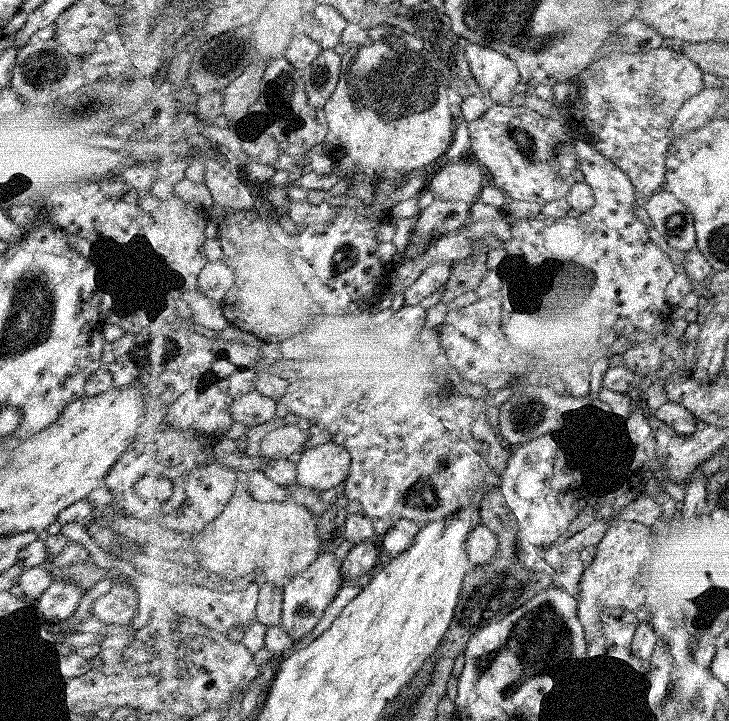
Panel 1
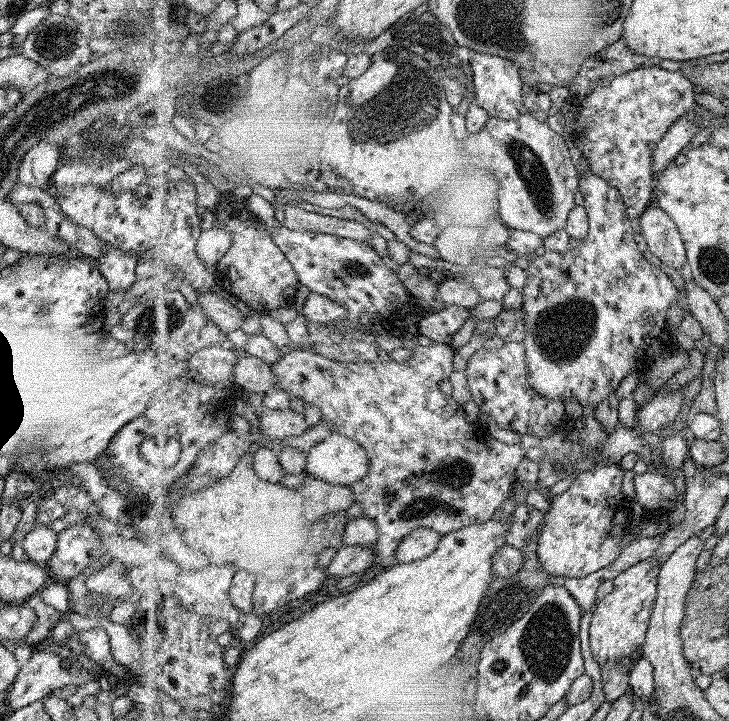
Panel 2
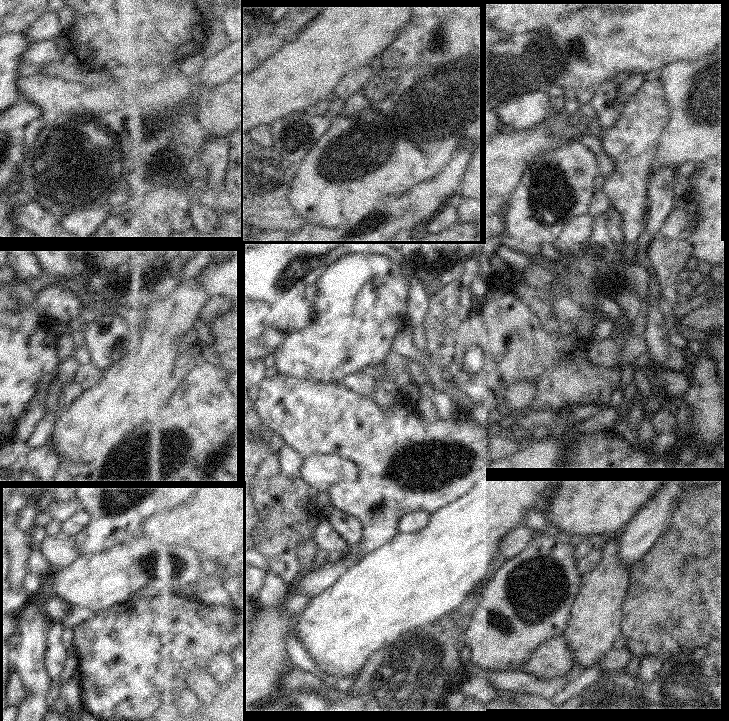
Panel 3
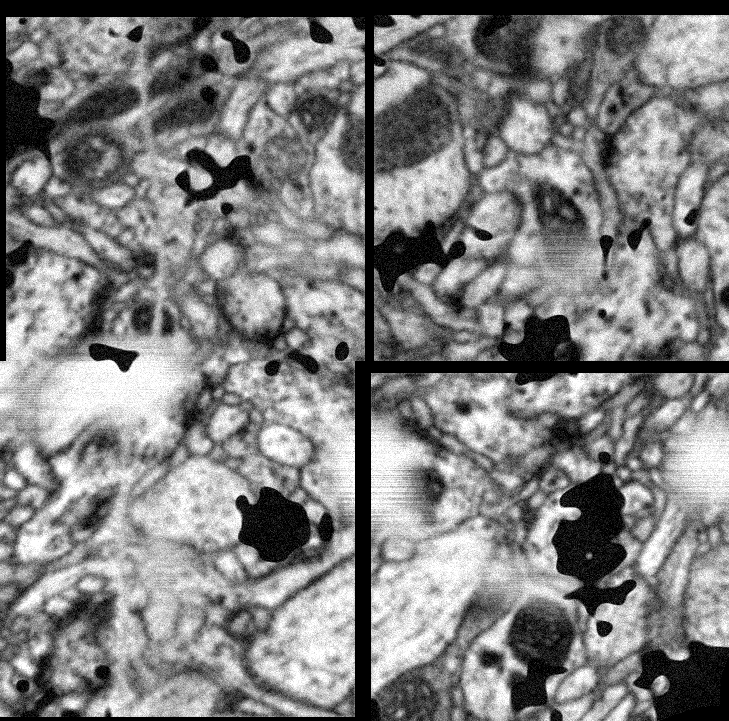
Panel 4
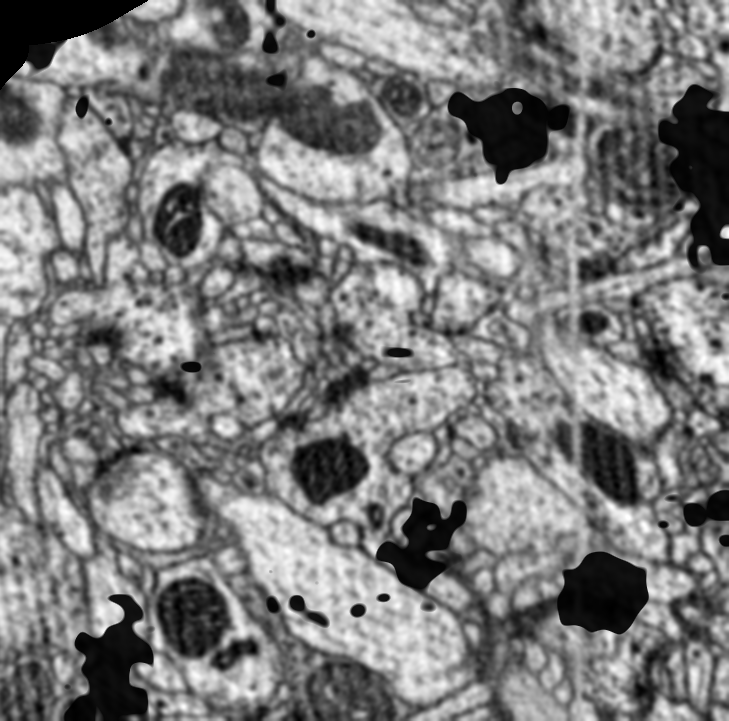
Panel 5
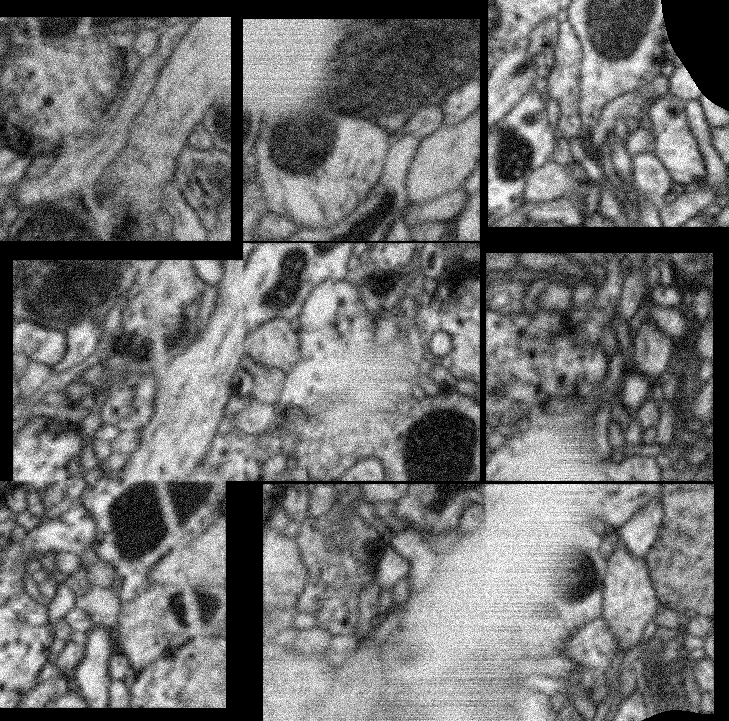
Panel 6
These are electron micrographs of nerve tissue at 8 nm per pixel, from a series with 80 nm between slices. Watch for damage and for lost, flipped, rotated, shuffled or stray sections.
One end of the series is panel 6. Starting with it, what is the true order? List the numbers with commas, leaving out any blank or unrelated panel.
6, 3, 5, 4, 2, 1

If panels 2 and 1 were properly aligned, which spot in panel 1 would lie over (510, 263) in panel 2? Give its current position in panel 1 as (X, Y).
(501, 226)

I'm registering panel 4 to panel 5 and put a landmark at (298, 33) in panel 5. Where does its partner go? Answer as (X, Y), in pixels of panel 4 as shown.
(423, 40)

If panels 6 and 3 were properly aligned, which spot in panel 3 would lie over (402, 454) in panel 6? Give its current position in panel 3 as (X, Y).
(383, 468)

